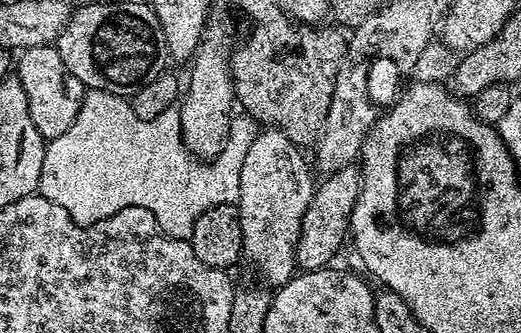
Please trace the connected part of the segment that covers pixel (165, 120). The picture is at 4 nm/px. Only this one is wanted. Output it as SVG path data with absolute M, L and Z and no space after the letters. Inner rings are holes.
M86 90L79 117L75 125L60 137L48 140L43 157L43 173L39 177L39 193L47 201L55 201L76 223L103 221L119 209L142 207L155 217L164 234L173 239L188 239L195 221L207 209L224 203L236 204L239 197L239 169L243 169L243 157L251 149L251 141L259 133L259 127L248 117L234 118L229 125L229 135L221 151L212 161L202 161L185 147L181 136L180 110L170 109L154 119L135 117L132 102L128 98L106 91Z

